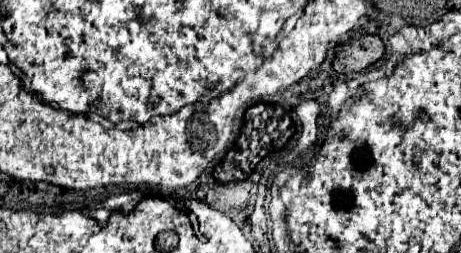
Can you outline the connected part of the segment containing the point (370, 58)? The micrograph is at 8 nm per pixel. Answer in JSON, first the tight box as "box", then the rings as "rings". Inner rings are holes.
{"box":[332,35,384,75],"rings":[[[364,35],[356,41],[344,43],[336,51],[336,59],[332,63],[334,71],[350,75],[364,71],[384,55],[384,43],[378,35]]]}

